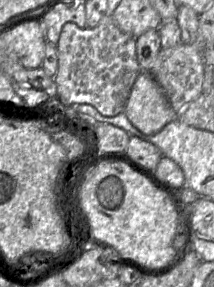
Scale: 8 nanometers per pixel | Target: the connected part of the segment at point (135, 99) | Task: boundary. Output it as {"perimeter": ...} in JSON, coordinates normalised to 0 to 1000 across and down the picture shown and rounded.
{"perimeter":[[[696,251],[636,275],[579,376],[612,432],[678,470],[748,460],[832,411],[771,324]]]}

